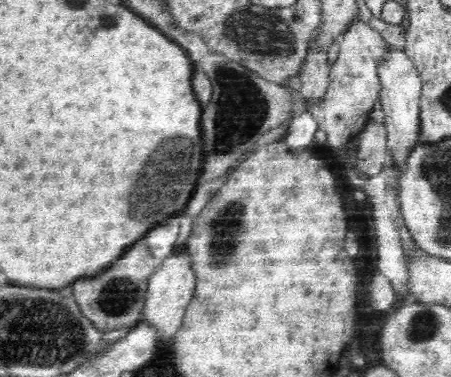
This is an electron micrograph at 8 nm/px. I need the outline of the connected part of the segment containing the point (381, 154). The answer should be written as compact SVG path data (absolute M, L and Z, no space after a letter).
M372 122L361 130L358 160L355 160L355 166L358 166L358 170L368 176L376 176L382 172L386 166L386 160L389 159L388 133L385 126L372 124Z

